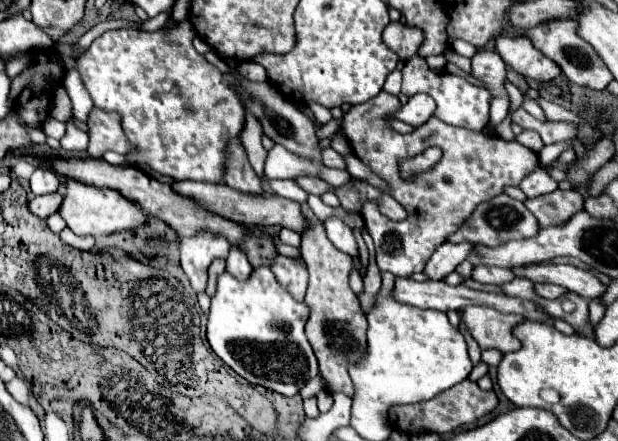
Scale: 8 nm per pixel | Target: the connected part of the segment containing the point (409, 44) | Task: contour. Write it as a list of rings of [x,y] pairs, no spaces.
[[[389,22],[389,26],[383,32],[383,42],[405,62],[411,56],[417,54],[417,48],[421,48],[425,40],[425,34],[419,32],[419,28],[401,24],[401,22]]]

